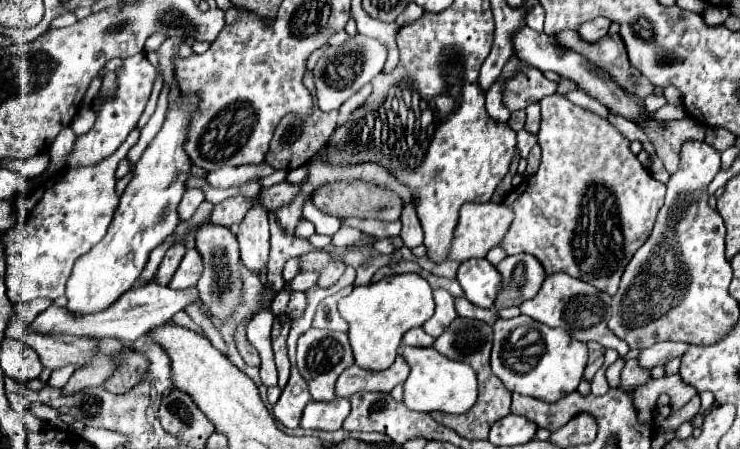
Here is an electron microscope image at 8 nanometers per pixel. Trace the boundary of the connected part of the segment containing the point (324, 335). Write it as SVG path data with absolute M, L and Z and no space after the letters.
M308 329L306 333L300 335L298 339L298 369L302 377L306 379L310 393L316 401L332 401L334 395L334 383L340 377L342 371L346 371L350 365L354 365L352 349L348 343L348 335L340 331L330 331L330 329Z

